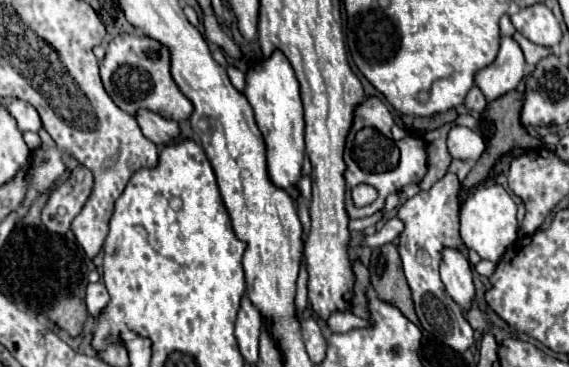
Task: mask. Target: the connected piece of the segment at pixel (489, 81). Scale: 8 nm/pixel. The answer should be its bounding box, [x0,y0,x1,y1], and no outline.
[473,38,525,102]

